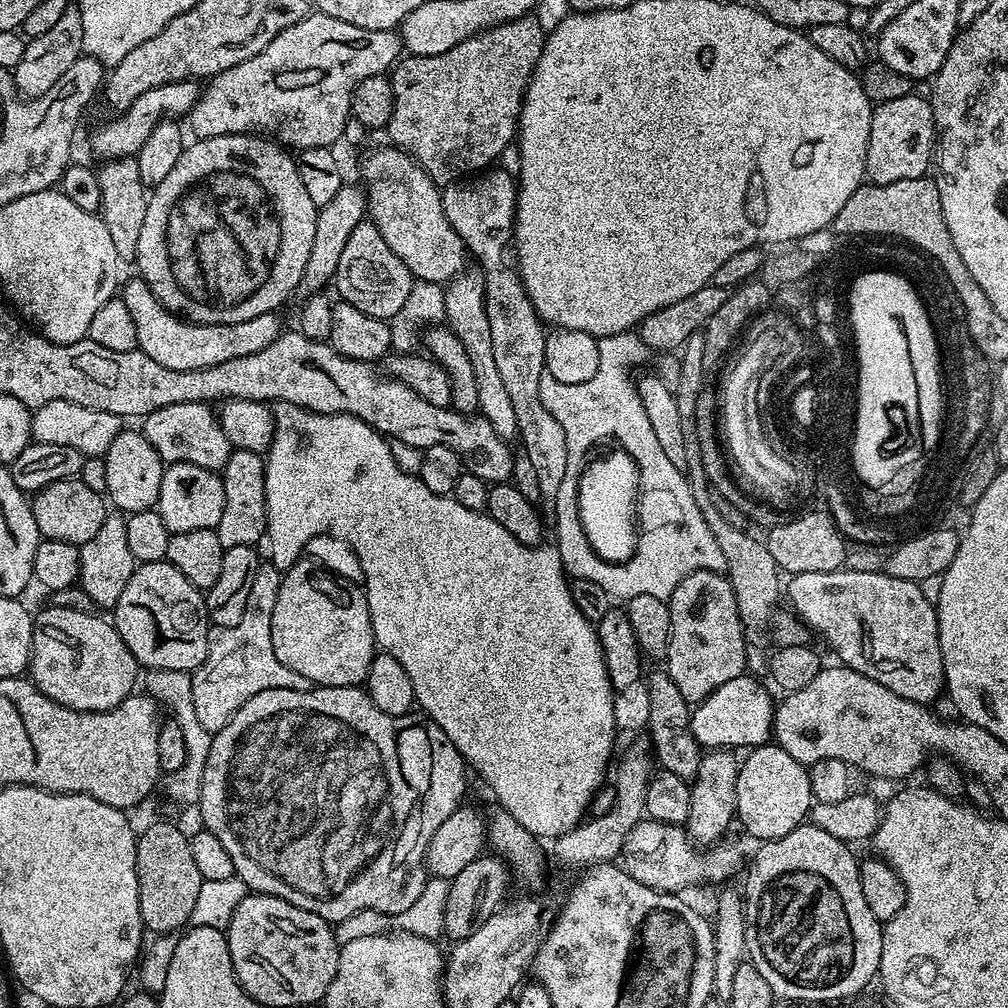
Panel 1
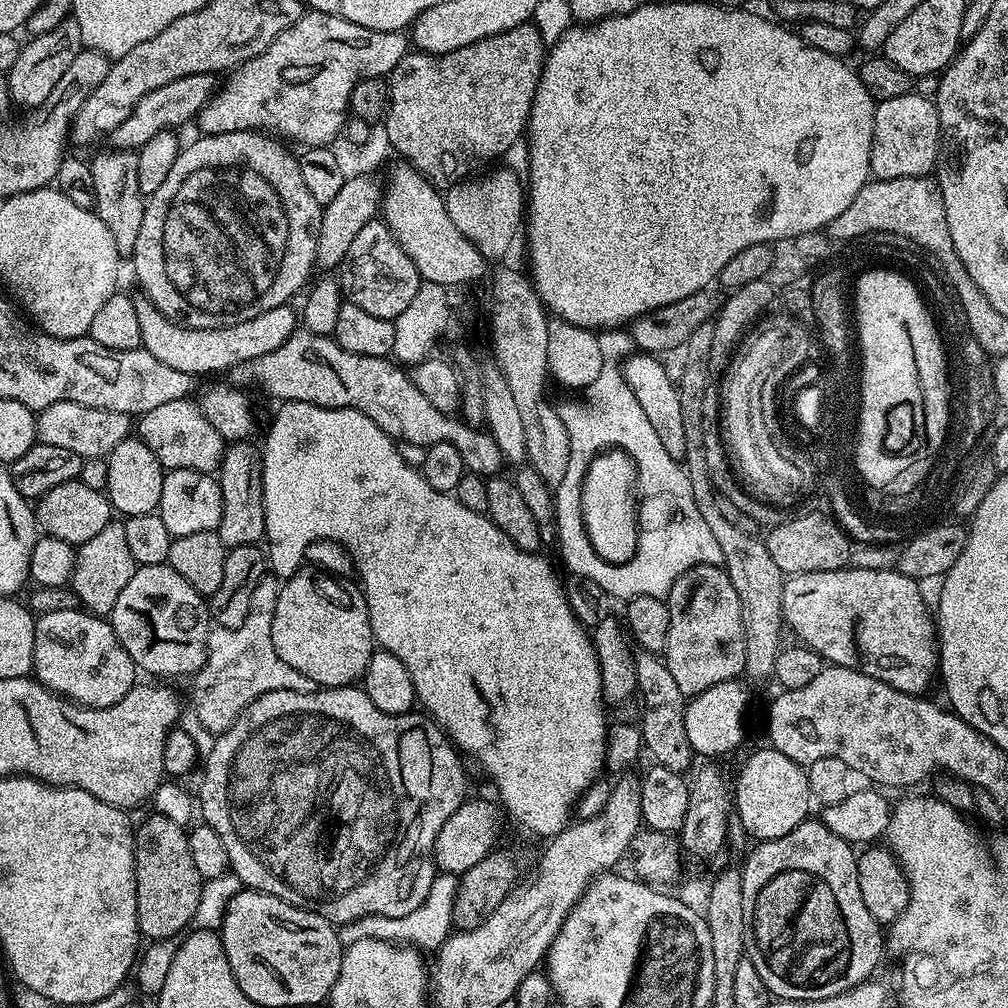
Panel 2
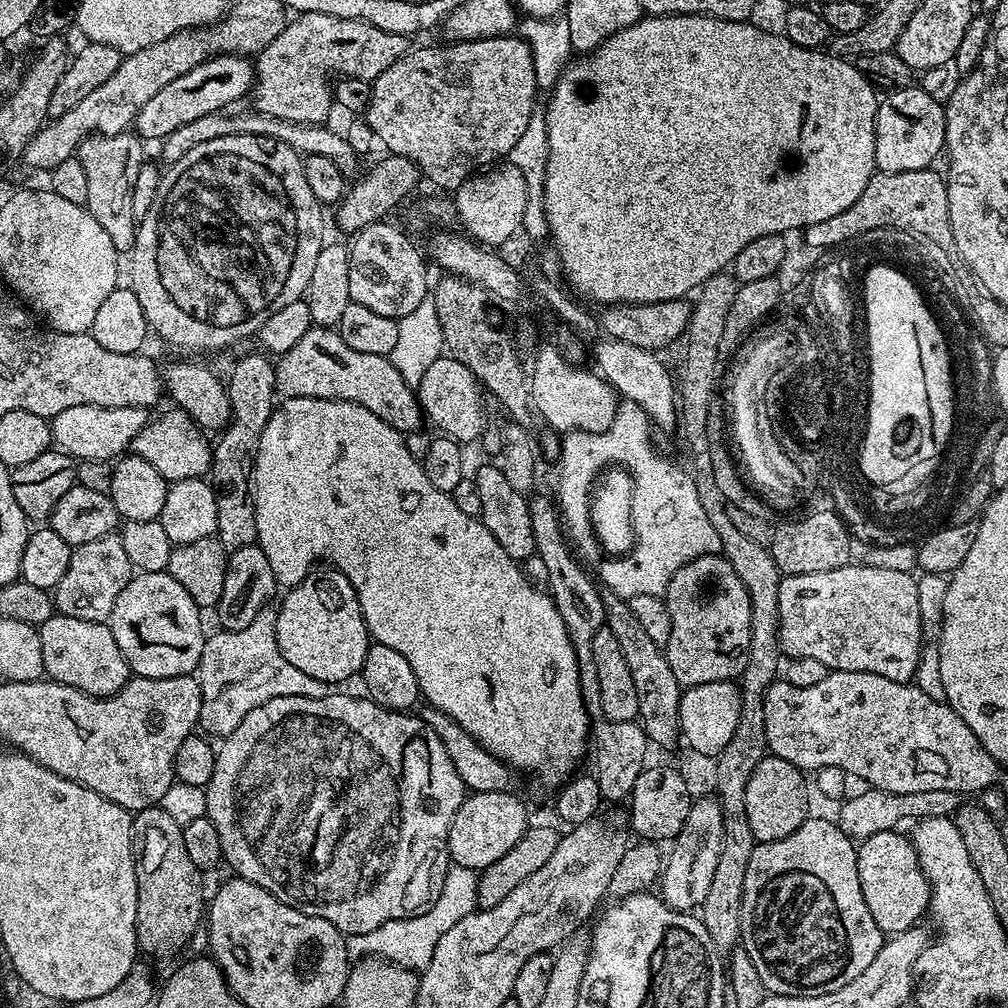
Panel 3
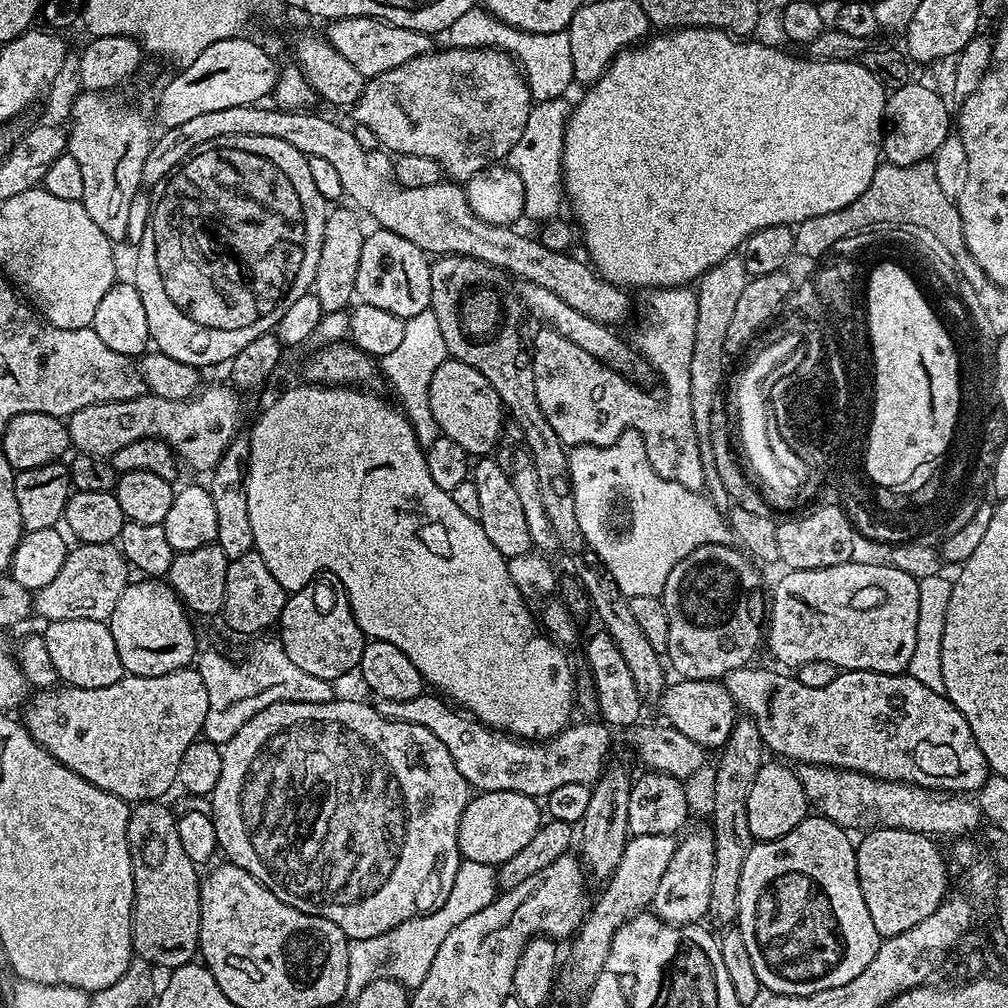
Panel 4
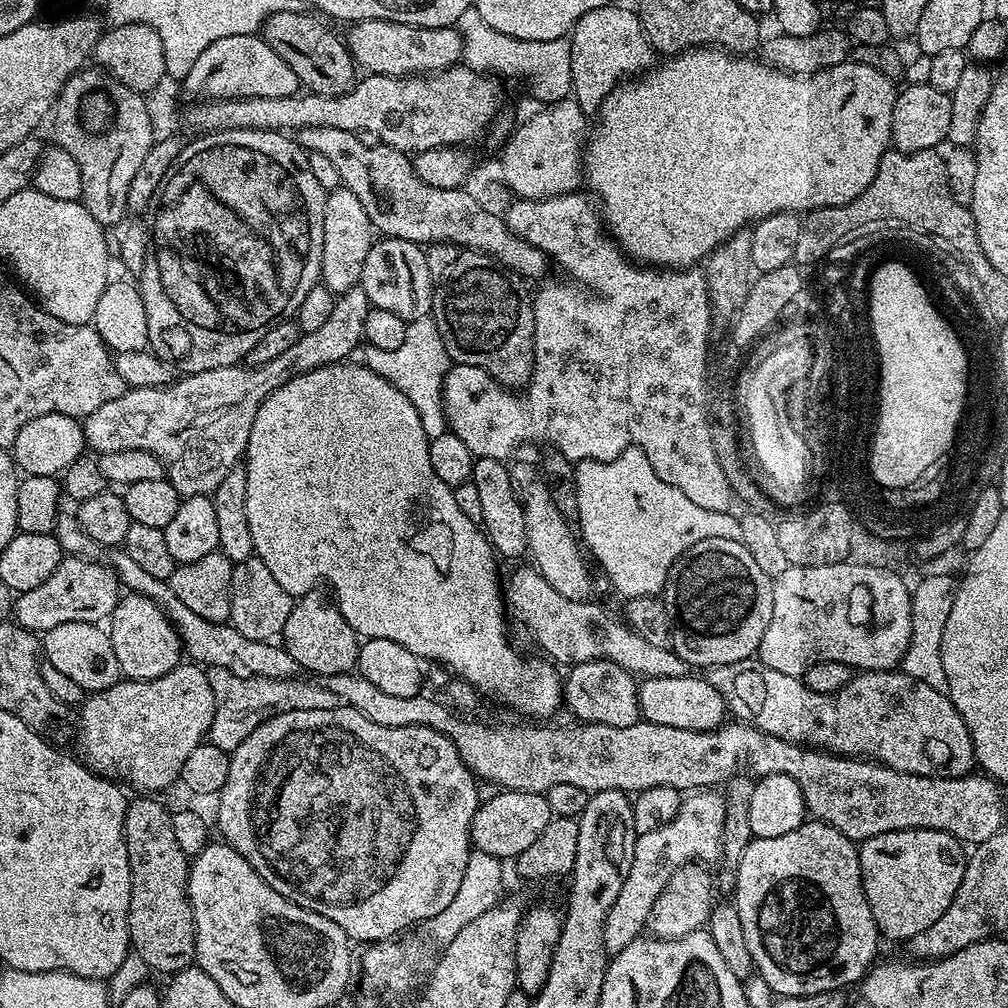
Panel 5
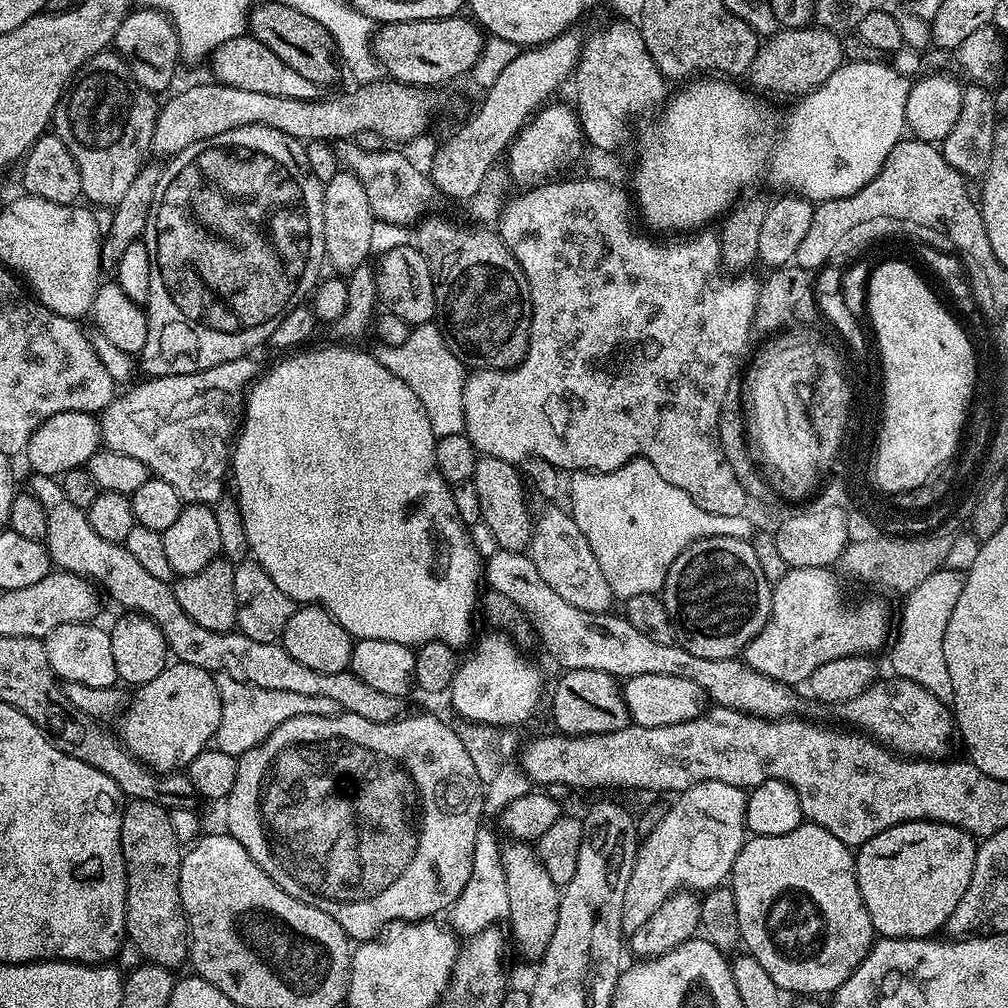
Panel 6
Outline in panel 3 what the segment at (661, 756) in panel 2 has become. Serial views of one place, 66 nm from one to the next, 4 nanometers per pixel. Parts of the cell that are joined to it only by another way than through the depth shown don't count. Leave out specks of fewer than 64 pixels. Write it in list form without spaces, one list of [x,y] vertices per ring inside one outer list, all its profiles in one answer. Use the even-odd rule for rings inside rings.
[[[605,589],[602,592],[605,608],[605,627],[611,630],[618,639],[622,654],[629,663],[629,669],[634,677],[634,690],[638,697],[638,718],[647,734],[649,741],[656,747],[670,748],[679,743],[680,731],[680,683],[670,669],[667,655],[659,646],[651,641],[644,629],[631,613],[627,599]]]

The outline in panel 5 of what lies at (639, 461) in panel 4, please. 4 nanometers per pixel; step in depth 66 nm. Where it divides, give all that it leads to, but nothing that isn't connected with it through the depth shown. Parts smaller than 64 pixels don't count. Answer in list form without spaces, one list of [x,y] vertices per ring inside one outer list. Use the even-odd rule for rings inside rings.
[[[630,447],[613,460],[581,460],[575,465],[574,475],[576,488],[614,490],[614,492],[576,492],[580,515],[578,532],[591,559],[593,561],[596,559],[601,564],[600,568],[608,577],[611,587],[616,592],[620,591],[621,597],[660,596],[674,562],[679,556],[686,554],[690,546],[698,542],[706,542],[706,538],[730,538],[731,540],[742,538],[739,515],[732,516],[731,511],[702,510],[702,506],[694,506],[694,502],[690,502],[690,498],[686,498],[682,490],[670,486],[670,482],[662,482],[662,478],[654,474],[654,466],[650,466],[650,458],[646,458],[641,448]],[[620,482],[624,484],[622,492],[618,492]]]

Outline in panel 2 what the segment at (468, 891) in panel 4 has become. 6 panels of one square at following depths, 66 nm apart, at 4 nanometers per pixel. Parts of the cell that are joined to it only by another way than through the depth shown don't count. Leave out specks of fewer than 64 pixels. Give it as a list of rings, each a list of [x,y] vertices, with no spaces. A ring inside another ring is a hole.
[[[440,872],[430,886],[430,894],[426,894],[426,902],[422,902],[422,906],[418,906],[418,910],[410,910],[410,914],[402,914],[402,918],[364,916],[361,920],[353,920],[351,924],[339,925],[336,933],[340,944],[343,948],[349,948],[359,940],[386,940],[390,944],[411,946],[416,950],[439,949],[454,928],[452,911],[456,902],[457,889],[457,877],[451,872]]]

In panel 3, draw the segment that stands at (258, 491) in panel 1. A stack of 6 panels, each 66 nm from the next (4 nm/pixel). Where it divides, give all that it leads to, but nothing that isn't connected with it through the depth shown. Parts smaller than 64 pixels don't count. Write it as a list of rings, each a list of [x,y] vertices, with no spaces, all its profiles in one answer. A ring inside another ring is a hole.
[[[255,351],[246,353],[233,366],[232,373],[226,376],[228,401],[232,404],[232,419],[228,427],[219,433],[220,441],[215,441],[212,450],[210,483],[212,489],[216,491],[216,501],[218,502],[218,526],[216,527],[215,537],[222,542],[222,546],[227,548],[229,552],[256,543],[256,502],[252,487],[252,465],[256,458],[256,447],[262,438],[262,430],[266,426],[266,422],[270,422],[274,401],[278,396],[276,365],[273,357],[263,351]]]

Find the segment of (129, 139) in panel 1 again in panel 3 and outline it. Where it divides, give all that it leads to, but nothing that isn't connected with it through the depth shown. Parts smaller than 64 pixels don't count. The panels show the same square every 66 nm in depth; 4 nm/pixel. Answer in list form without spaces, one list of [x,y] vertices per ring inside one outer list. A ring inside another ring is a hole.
[[[221,54],[209,56],[190,74],[182,74],[182,78],[174,78],[167,86],[162,86],[142,110],[138,110],[134,121],[135,135],[145,141],[163,142],[178,126],[186,126],[186,122],[194,122],[194,118],[202,118],[202,114],[214,114],[231,109],[235,100],[251,93],[254,88],[254,64],[247,56]]]

